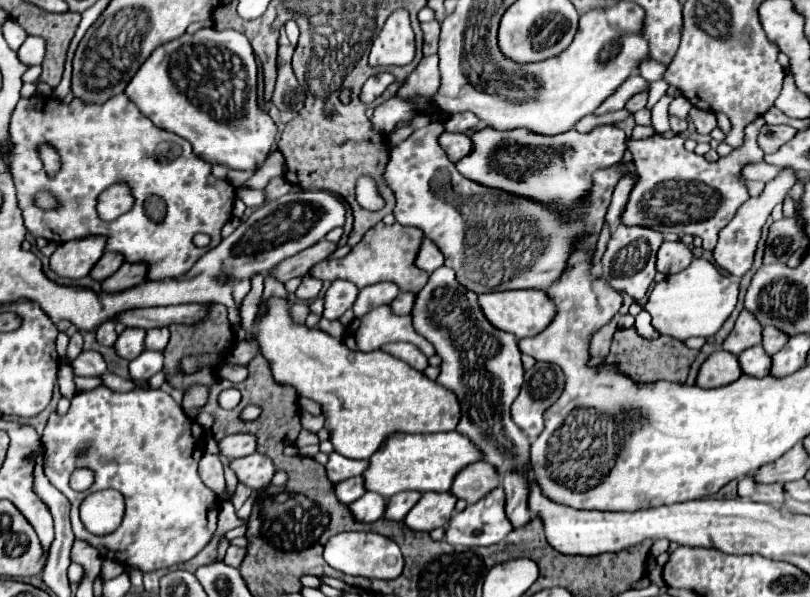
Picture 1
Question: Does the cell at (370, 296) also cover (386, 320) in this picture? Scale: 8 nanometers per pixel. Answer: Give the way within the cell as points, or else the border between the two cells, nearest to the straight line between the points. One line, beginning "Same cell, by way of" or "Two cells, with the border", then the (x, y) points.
Two cells, with the border (356, 318), (361, 318), (362, 316), (365, 316), (368, 312), (371, 312), (372, 310), (379, 308), (380, 306), (390, 305)

